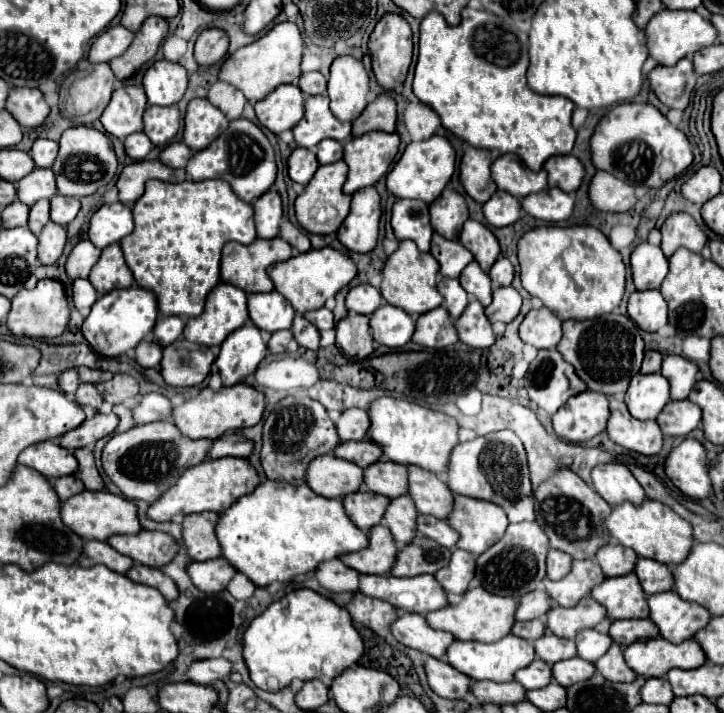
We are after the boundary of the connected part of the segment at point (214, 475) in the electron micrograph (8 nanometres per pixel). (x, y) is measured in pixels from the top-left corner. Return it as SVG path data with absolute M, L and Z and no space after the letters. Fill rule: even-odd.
M228 456L228 458L220 458L220 460L206 460L202 464L188 468L178 478L178 482L160 500L156 500L150 506L148 516L156 522L168 522L174 516L186 516L186 514L194 514L194 512L206 512L206 510L224 512L240 496L250 494L258 484L260 484L260 476L248 458Z

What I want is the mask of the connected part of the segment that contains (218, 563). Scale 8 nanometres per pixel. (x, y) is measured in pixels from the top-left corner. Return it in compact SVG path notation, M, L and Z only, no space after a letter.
M214 558L206 562L192 562L188 566L188 574L196 588L204 592L222 592L226 584L234 578L236 568L228 564L226 558Z

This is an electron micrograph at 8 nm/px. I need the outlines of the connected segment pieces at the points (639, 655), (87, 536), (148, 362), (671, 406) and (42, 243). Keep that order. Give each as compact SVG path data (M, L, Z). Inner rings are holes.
M664 638L638 640L624 650L626 664L640 676L666 676L670 668L698 668L706 664L704 650L692 638L682 644L672 644Z
M84 490L82 494L72 496L72 500L62 502L62 522L70 530L80 534L84 540L100 540L100 542L106 542L114 534L138 534L142 530L138 522L136 504L108 490L102 490L102 492Z
M144 338L140 346L136 346L136 362L142 368L156 368L162 358L162 346L156 344L152 338Z
M670 400L656 422L664 436L686 436L700 426L702 410L690 400Z
M48 222L38 234L38 260L42 264L54 264L64 250L66 244L66 228L54 222Z

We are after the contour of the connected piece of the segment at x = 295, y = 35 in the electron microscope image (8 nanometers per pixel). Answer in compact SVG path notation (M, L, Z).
M280 22L262 38L230 54L218 72L218 80L238 88L246 96L248 102L258 102L280 84L298 82L302 50L304 50L304 40L298 26L292 22Z

